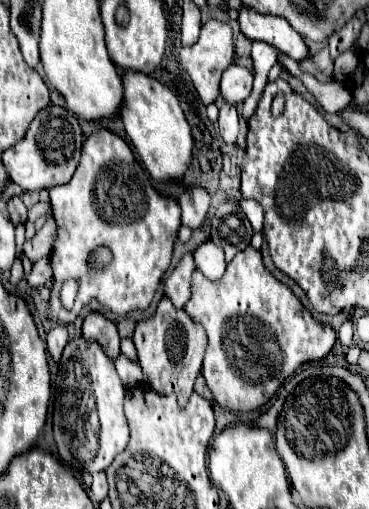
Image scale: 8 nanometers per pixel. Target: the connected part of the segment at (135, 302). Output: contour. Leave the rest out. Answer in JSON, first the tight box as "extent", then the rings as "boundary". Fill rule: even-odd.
{"extent":[47,128,181,324],"boundary":[[[99,128],[87,138],[71,182],[49,188],[49,194],[53,218],[59,228],[51,254],[55,288],[51,290],[51,302],[47,308],[49,318],[53,322],[69,324],[91,298],[97,298],[105,308],[117,314],[145,310],[171,262],[173,244],[181,226],[181,208],[177,200],[159,194],[151,186],[127,142],[107,128]],[[99,246],[107,246],[113,260],[101,274],[89,274],[87,256]],[[69,278],[79,280],[81,288],[75,306],[65,310],[59,294],[63,282]]]}

